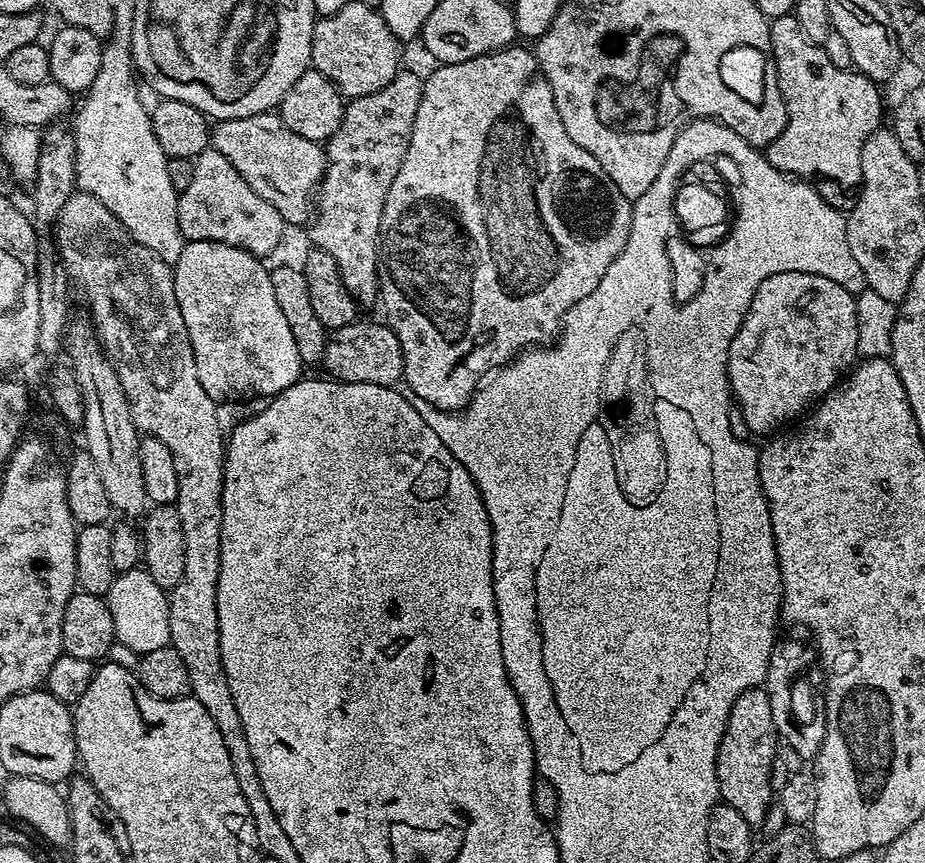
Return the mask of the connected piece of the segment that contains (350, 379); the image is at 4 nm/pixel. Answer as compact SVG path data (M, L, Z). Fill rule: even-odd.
M384 322L360 323L347 324L324 345L322 364L328 367L327 375L346 384L399 385L404 374L404 355L394 330Z

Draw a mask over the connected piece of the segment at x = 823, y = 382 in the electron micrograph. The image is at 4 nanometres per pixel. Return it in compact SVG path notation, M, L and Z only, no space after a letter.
M791 272L766 278L766 282L758 286L754 302L750 302L748 313L734 342L730 342L728 359L728 387L735 407L740 408L742 418L746 418L749 433L775 433L789 422L795 421L805 410L811 409L853 367L858 356L857 346L858 314L855 295L848 293L828 277L818 274Z

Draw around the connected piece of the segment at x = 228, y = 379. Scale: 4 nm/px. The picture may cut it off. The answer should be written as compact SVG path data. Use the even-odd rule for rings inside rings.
M190 240L185 243L182 254L173 267L174 294L178 298L178 306L182 310L186 330L190 334L190 346L194 350L194 366L198 366L198 382L202 382L202 390L206 390L206 394L210 394L210 398L214 401L236 400L239 396L271 398L301 379L302 361L298 354L298 346L294 343L294 334L290 334L290 325L286 323L286 317L282 315L282 309L279 308L278 302L274 299L274 286L270 283L272 273L267 267L264 269L264 264L265 261L261 257L250 254L241 248L226 246L222 242Z

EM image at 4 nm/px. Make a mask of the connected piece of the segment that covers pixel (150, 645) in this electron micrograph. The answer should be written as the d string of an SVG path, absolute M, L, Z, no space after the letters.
M137 566L117 572L106 597L110 618L114 618L115 643L129 648L135 654L143 654L150 650L162 650L170 644L170 618L168 617L169 593L150 578L143 567Z

